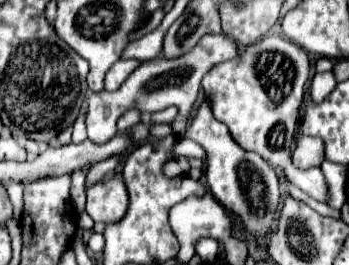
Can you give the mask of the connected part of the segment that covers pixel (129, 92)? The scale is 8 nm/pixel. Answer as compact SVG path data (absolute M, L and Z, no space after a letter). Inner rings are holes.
M210 35L210 37L202 37L202 41L198 41L198 45L186 55L186 57L178 57L178 59L162 59L156 57L152 61L142 63L126 81L120 89L116 91L98 91L92 93L86 101L86 131L88 131L88 139L92 143L106 143L108 139L112 139L116 135L116 121L118 117L128 111L128 109L138 109L138 111L162 111L170 105L176 105L180 109L180 115L175 119L175 125L172 125L173 135L184 138L184 129L188 125L188 115L190 109L194 105L194 101L198 99L200 89L198 81L212 69L212 65L222 63L222 61L230 61L237 56L238 48L236 44L230 40L226 35ZM164 91L166 91L166 99L170 105L164 105Z

